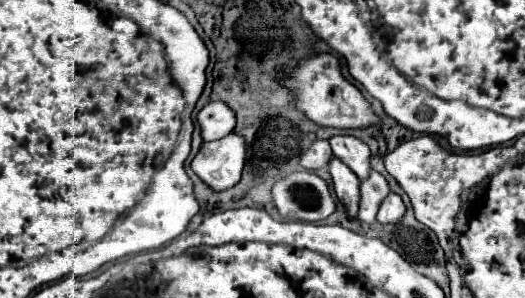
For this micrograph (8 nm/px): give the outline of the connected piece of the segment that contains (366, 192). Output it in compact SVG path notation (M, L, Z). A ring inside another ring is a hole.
M372 171L370 177L360 183L360 193L362 193L362 199L360 199L358 219L362 223L372 225L376 221L376 213L378 213L380 203L390 195L388 181L378 171Z

